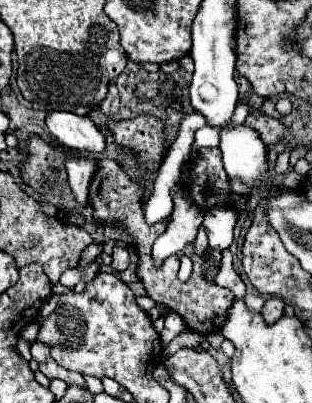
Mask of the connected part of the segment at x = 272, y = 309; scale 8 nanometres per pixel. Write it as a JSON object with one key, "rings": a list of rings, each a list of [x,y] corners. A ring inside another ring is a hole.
{"rings":[[[273,297],[273,299],[267,299],[267,303],[265,303],[265,307],[263,307],[261,315],[263,315],[265,323],[273,325],[275,321],[279,321],[279,317],[283,317],[283,313],[285,313],[283,309],[285,309],[285,303],[283,303],[281,299]]]}

